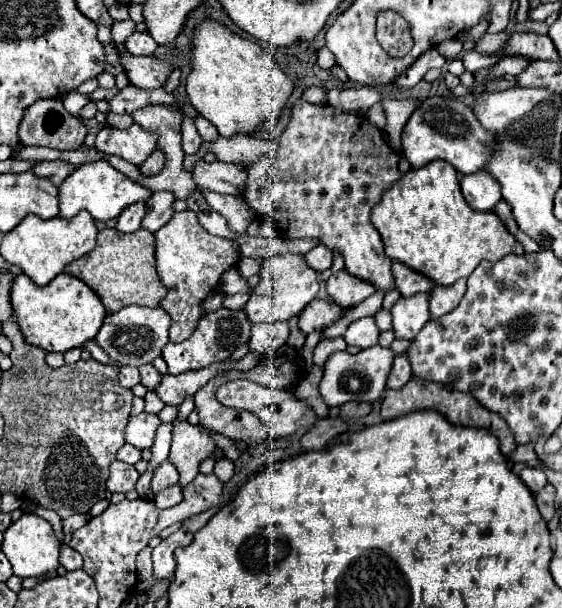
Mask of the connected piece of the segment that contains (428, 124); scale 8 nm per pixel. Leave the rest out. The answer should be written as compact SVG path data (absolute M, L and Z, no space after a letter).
M442 96L428 98L406 122L402 130L402 152L412 168L424 168L424 164L440 158L450 162L460 174L472 174L482 170L488 162L492 136L476 122L470 106L448 100Z

